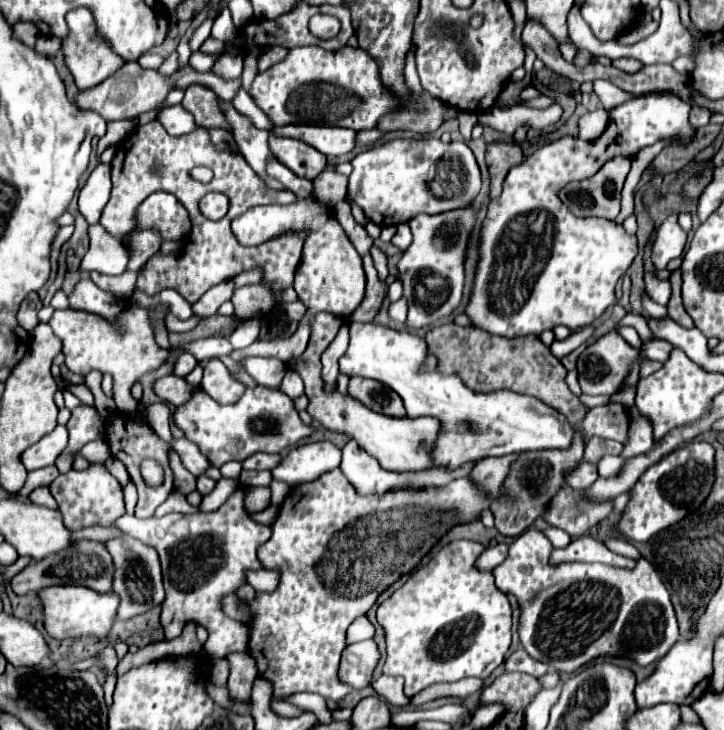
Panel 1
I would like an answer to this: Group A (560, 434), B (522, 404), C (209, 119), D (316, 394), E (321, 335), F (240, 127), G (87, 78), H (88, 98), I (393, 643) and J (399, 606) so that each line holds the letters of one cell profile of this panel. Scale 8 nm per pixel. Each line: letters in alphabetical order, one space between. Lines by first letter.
A B
C
D E
F
G
H
I J

